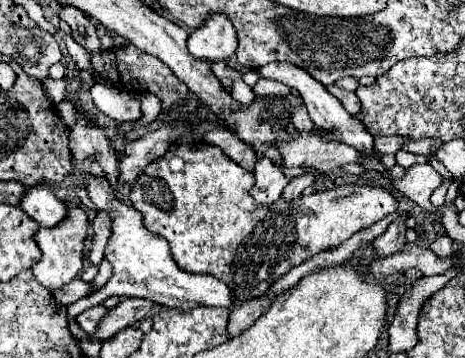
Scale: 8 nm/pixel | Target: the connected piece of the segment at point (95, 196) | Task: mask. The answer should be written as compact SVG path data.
M85 173L83 181L85 181L85 189L87 189L91 201L97 205L97 209L107 211L111 217L111 239L105 247L105 259L113 265L113 277L97 293L83 297L81 301L75 301L73 305L69 305L67 307L69 315L73 311L77 317L85 309L99 305L103 299L107 299L111 295L117 295L119 299L141 297L141 299L149 299L157 305L177 307L183 311L189 311L189 309L199 307L199 305L227 307L227 309L233 307L233 299L229 297L231 293L229 293L229 287L225 283L221 283L213 275L189 275L189 273L179 269L179 265L171 257L169 243L161 237L153 237L153 233L149 233L145 229L143 217L141 217L141 213L137 213L137 209L133 209L125 203L119 203L115 199L107 179L93 177L93 175Z

